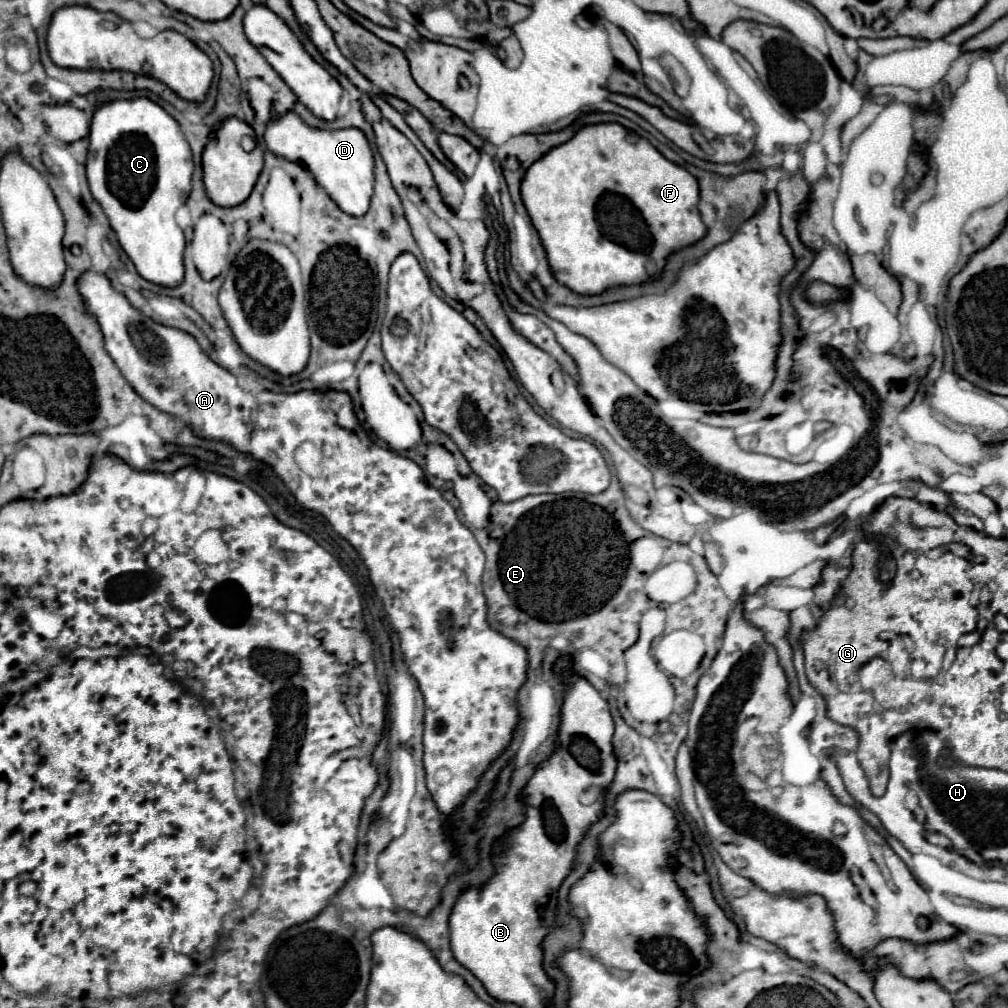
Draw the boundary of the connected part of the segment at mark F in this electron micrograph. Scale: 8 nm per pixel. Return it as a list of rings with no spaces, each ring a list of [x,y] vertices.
[[[615,122],[613,124],[583,126],[583,130],[579,130],[579,134],[575,134],[575,138],[571,138],[571,142],[565,142],[563,146],[555,146],[555,150],[551,150],[551,154],[543,154],[543,158],[539,158],[539,162],[535,162],[535,166],[531,166],[531,170],[527,170],[527,174],[523,176],[521,198],[523,198],[523,204],[527,206],[531,222],[535,226],[537,234],[539,234],[539,240],[545,248],[545,252],[547,252],[547,260],[549,260],[549,266],[551,266],[551,272],[553,272],[555,280],[569,286],[577,294],[599,294],[599,292],[603,292],[611,286],[617,286],[617,284],[645,282],[645,278],[653,278],[661,272],[669,252],[673,252],[675,248],[683,248],[683,246],[689,246],[689,244],[697,242],[707,232],[707,228],[701,220],[699,208],[697,208],[699,184],[697,184],[695,176],[689,174],[685,168],[669,162],[645,138],[633,136],[631,130],[627,130],[625,126],[615,124]]]

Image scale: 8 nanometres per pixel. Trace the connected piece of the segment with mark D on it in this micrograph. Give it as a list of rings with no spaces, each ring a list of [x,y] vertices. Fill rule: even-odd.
[[[285,114],[269,122],[265,144],[275,156],[303,164],[345,214],[363,216],[369,210],[369,200],[373,196],[373,152],[361,130],[313,130],[305,126],[297,114]]]

